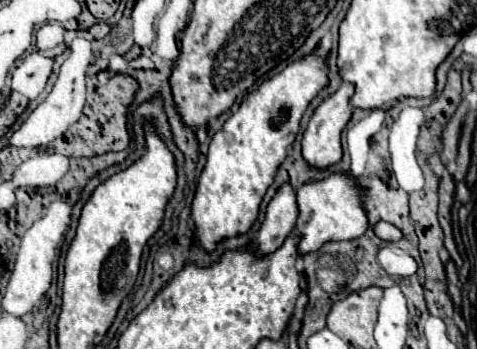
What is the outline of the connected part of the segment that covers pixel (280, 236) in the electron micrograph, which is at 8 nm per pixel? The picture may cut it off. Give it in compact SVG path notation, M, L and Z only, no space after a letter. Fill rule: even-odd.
M291 184L279 186L271 202L267 204L267 214L257 234L253 252L255 254L269 254L275 252L285 238L291 234L299 216L299 208L295 202L295 190Z

